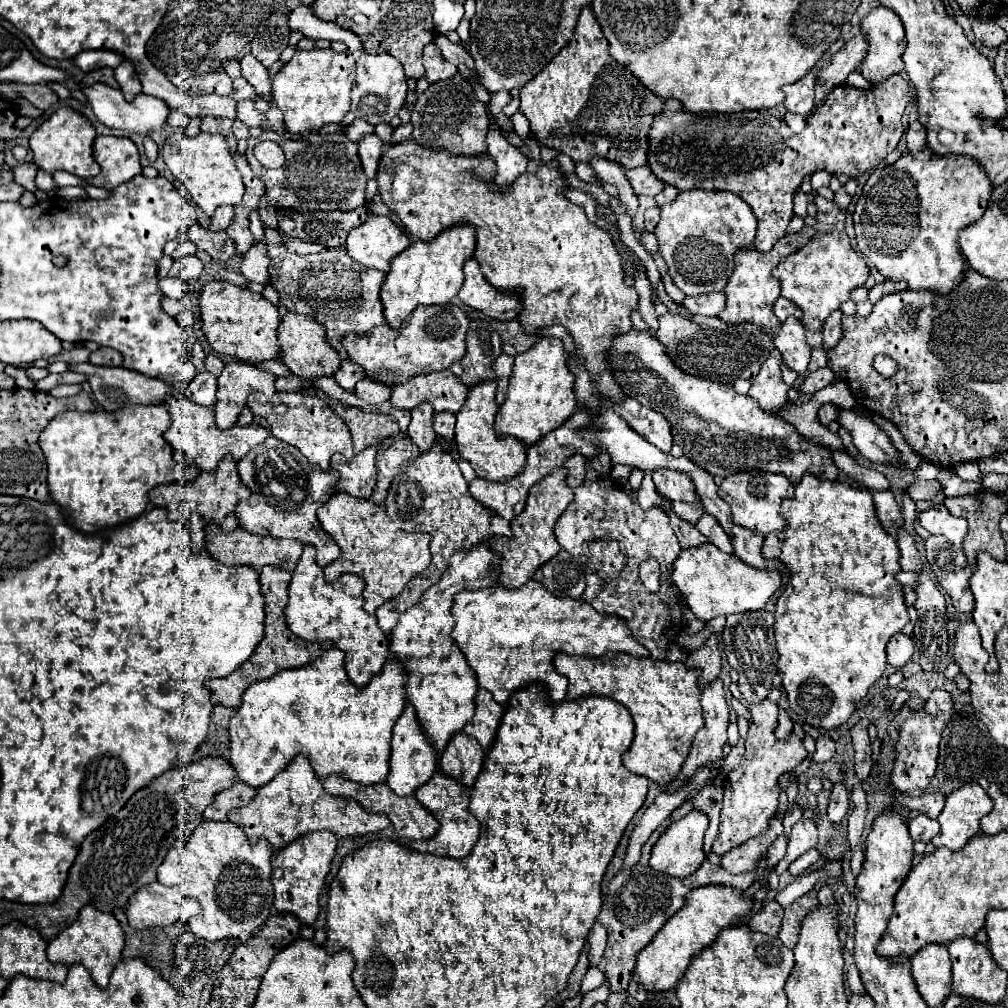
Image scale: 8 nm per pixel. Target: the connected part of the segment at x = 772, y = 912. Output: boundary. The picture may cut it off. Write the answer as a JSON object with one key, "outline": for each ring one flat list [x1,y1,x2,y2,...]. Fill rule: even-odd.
{"outline":[[771,900,761,908,761,912,753,914,753,918,749,920,749,926,755,932,767,934,767,936,777,936,779,928,781,928,781,920,783,920,783,908,775,900]]}

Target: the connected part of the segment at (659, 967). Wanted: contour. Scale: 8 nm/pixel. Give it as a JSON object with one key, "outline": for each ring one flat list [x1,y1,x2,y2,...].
{"outline":[[703,886,691,890,687,894,687,904,671,920,667,920,667,924,655,934,651,944,647,944,647,948,639,952,633,978,651,992,673,990,691,964,691,956,697,956,699,952,703,952,703,948,707,948,707,944,713,944,723,928,729,928,739,918,749,916,751,908,753,900,745,898,741,890,731,886]]}

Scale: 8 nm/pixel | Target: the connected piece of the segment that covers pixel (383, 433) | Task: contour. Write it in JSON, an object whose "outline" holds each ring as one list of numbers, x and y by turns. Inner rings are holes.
{"outline":[[331,400,333,412,345,420,351,438,353,438,353,450,361,452,363,448,377,446,381,444,387,436,399,432,399,424,387,416,387,414,377,414,377,412,363,412,357,408,343,406,337,400]]}

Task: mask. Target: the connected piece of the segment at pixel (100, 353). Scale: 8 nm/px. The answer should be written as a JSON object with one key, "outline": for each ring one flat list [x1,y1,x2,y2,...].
{"outline":[[99,348,97,352,91,354,89,362,95,366,121,366,123,356,111,348]]}

